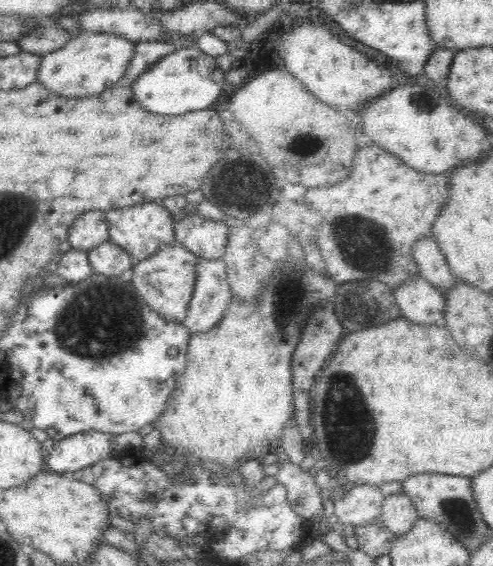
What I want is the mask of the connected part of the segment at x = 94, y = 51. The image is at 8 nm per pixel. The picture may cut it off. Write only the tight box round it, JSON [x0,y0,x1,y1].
[37,32,135,98]

